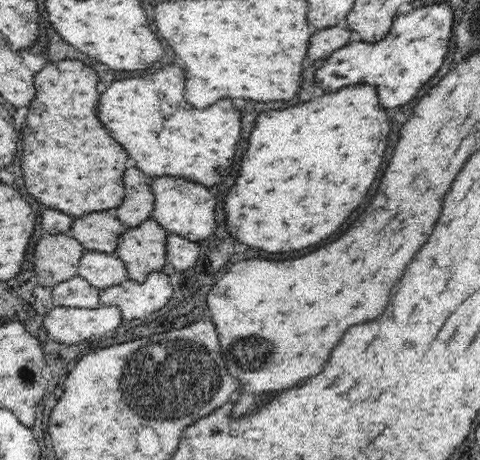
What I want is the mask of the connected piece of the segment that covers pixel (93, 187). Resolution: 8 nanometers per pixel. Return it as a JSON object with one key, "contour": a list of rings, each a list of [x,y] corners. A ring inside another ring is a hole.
{"contour":[[[60,59],[44,64],[33,80],[36,95],[28,105],[28,127],[22,131],[26,191],[46,207],[74,217],[120,207],[124,201],[128,153],[112,141],[108,129],[96,117],[100,99],[98,73],[76,59]]]}

